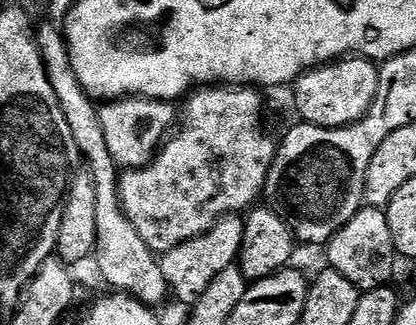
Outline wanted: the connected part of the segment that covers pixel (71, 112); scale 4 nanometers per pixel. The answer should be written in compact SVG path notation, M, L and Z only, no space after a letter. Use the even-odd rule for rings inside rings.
M40 28L37 33L39 48L43 51L43 64L47 66L49 83L53 83L53 91L57 95L57 103L61 103L61 111L65 111L65 120L69 123L69 131L73 131L73 143L77 143L79 156L86 172L91 174L93 187L97 195L97 243L93 254L93 262L99 273L111 284L112 290L135 297L148 307L159 307L169 290L165 283L165 275L161 275L159 257L137 235L137 229L123 210L119 198L119 178L121 170L113 163L113 155L109 155L109 147L105 143L105 134L101 131L99 105L85 92L71 66L67 55L64 38L55 29Z

